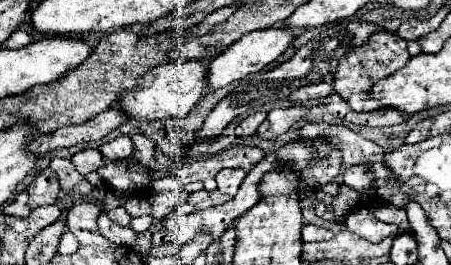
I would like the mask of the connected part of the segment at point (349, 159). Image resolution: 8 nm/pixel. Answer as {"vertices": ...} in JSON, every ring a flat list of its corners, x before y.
{"vertices":[[305,123,299,131,301,137,317,137,325,135,333,147,343,151,343,163,345,165,369,165,371,163,371,175,373,179,383,179,387,183,397,183,395,173,385,167,385,153,383,147,375,145,369,139,363,139,361,135,349,131,343,125,329,125,329,123]]}

